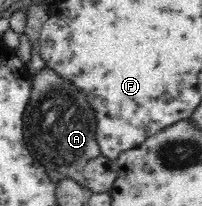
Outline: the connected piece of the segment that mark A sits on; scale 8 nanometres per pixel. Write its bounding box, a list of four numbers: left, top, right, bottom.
[22,66,101,188]

